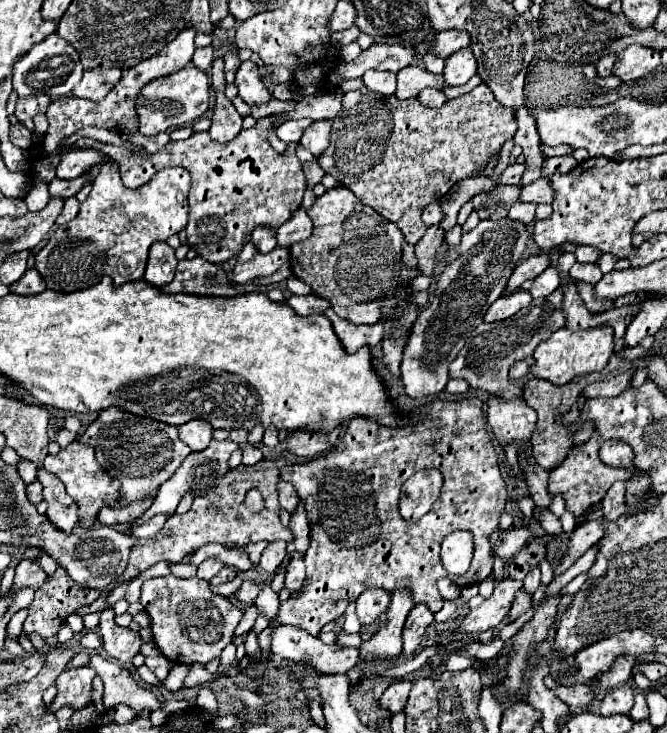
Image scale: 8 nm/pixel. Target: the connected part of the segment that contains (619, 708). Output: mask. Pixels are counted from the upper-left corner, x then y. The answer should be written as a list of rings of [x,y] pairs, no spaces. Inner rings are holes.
[[[622,685],[622,687],[616,687],[616,689],[610,689],[602,703],[600,703],[600,715],[628,715],[628,711],[632,709],[634,705],[634,691],[632,687],[628,685]]]

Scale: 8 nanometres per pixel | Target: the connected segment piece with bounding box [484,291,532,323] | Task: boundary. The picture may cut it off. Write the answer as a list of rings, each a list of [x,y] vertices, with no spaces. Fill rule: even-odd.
[[[516,291],[516,293],[506,293],[500,299],[496,299],[490,309],[484,315],[484,321],[492,323],[492,321],[502,321],[512,317],[514,313],[518,313],[522,307],[526,307],[532,301],[528,291]]]

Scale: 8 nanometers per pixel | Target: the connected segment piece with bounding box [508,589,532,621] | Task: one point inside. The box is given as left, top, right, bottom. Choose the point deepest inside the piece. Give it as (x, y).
(522, 604)

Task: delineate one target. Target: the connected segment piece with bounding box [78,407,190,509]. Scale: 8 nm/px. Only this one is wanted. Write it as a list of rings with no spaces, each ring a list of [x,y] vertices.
[[[118,407],[100,411],[98,419],[78,439],[80,443],[90,445],[96,451],[98,463],[106,471],[114,471],[120,479],[120,503],[114,503],[114,509],[152,497],[158,487],[176,473],[180,463],[190,453],[190,447],[180,441],[176,427],[154,419],[140,419],[140,415],[132,415]]]

